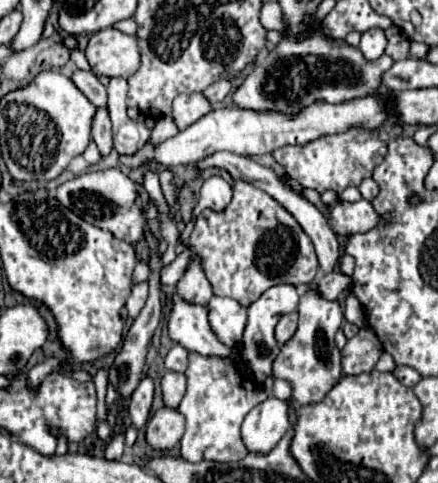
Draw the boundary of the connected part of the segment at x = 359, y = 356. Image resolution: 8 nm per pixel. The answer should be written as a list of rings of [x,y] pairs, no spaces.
[[[361,328],[341,350],[343,374],[371,372],[381,356],[381,342],[371,328]]]

